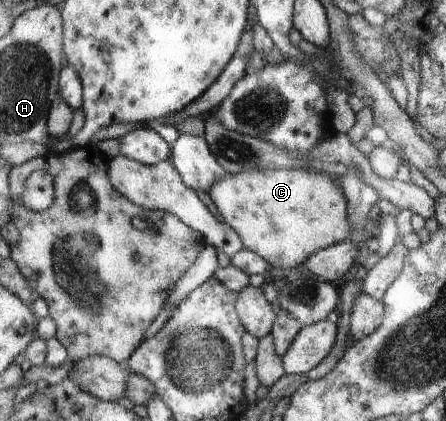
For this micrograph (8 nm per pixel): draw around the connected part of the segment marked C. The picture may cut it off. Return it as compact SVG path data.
M313 169L246 170L214 184L208 196L224 217L225 224L230 225L242 240L243 247L264 258L270 268L278 270L306 263L324 248L347 241L353 230L342 186L330 175Z

